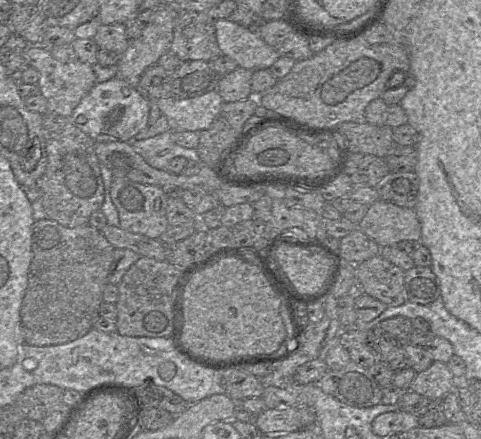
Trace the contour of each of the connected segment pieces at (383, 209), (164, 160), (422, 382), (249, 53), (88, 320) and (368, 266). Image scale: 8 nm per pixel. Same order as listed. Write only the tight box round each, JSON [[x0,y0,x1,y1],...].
[[358,199,421,247],[131,131,200,171],[410,361,457,402],[214,19,279,71],[20,218,114,344],[356,255,407,306]]

